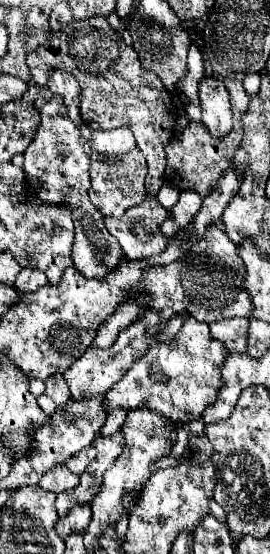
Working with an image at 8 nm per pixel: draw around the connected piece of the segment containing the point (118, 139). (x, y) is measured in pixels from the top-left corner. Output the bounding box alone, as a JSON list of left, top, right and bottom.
[81,125,137,157]

